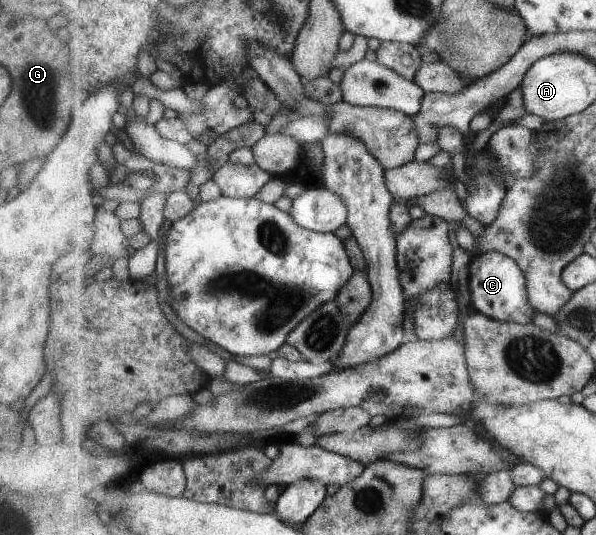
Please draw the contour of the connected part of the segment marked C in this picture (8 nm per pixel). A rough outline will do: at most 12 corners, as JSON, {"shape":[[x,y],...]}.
{"shape":[[499,252],[470,263],[471,307],[530,324],[528,276]]}

